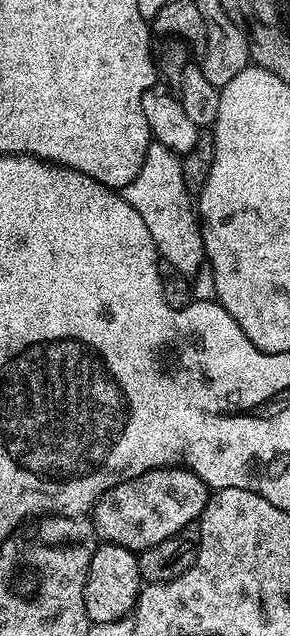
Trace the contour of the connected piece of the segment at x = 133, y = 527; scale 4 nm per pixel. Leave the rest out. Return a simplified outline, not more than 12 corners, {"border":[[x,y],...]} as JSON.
{"border":[[154,469],[101,495],[95,532],[142,551],[194,526],[207,484]]}

